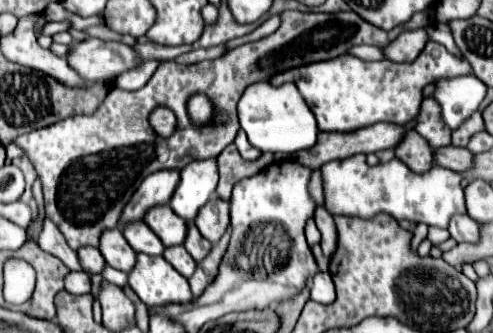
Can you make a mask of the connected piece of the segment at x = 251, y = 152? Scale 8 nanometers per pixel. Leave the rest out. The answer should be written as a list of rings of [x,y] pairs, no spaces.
[[[240,129],[240,133],[236,135],[236,139],[234,139],[234,143],[238,145],[238,151],[240,151],[240,155],[246,159],[246,161],[254,161],[254,159],[258,159],[260,157],[260,149],[256,149],[256,147],[252,147],[252,145],[248,145],[248,139],[244,137],[244,131]]]

